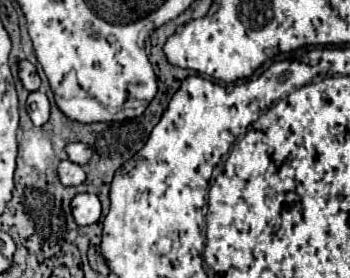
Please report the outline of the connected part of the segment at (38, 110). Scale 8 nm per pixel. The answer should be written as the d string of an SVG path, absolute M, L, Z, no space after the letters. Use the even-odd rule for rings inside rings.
M40 91L30 93L30 97L26 101L26 111L28 111L34 125L38 125L38 127L44 125L48 121L48 117L50 117L50 101L48 101L48 97L44 93L40 93Z

